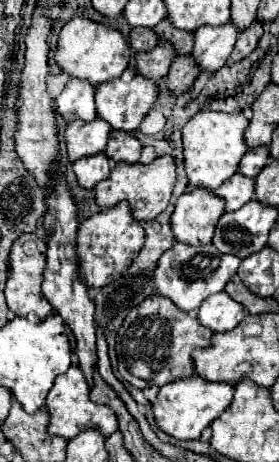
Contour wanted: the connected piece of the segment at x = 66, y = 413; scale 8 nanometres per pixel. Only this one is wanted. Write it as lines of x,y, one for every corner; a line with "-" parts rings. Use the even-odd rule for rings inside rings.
71,366
47,394
45,408
49,410
49,434
51,436
61,436
63,440
75,438
79,432
95,428
99,430
105,438
117,430
117,418
113,418
113,412
107,406
97,406
89,398
89,384
85,382
85,376
81,374
79,366

